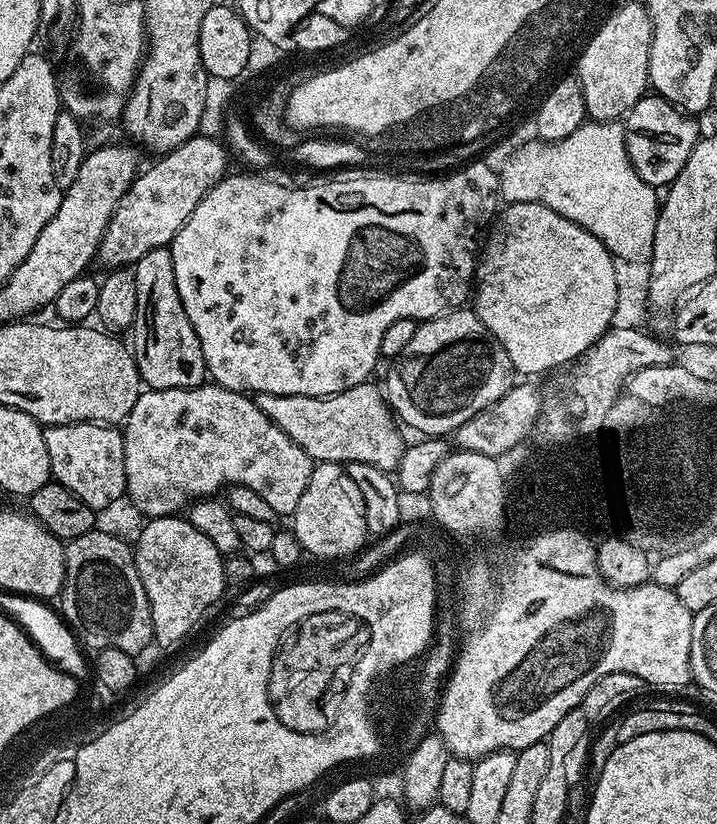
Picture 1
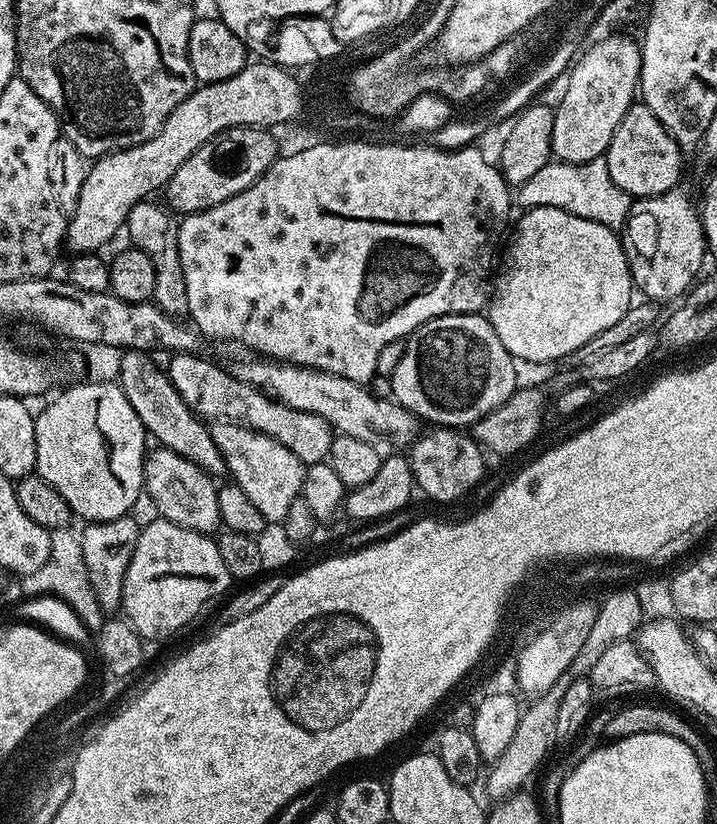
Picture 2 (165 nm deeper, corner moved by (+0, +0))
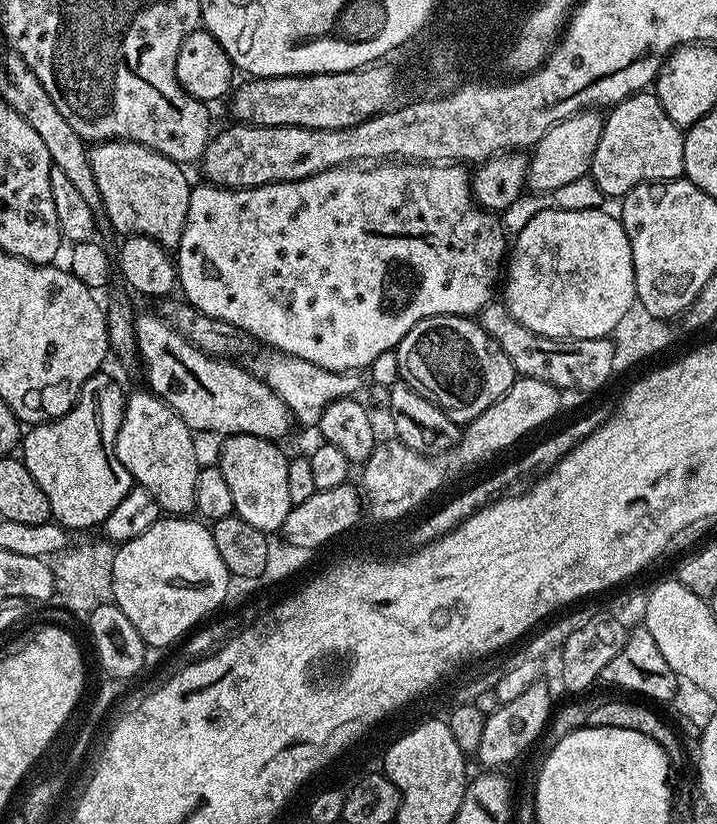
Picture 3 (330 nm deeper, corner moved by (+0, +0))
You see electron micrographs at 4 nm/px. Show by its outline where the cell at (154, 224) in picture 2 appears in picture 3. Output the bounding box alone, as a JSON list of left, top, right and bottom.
[89,140,193,250]

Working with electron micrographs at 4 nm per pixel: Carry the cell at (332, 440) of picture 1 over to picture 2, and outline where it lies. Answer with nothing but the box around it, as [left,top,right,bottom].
[166,352,334,466]

